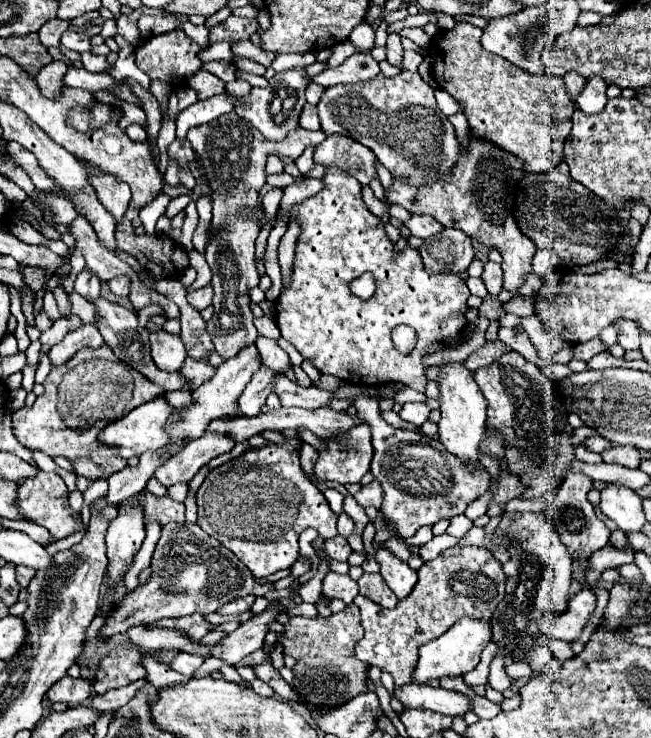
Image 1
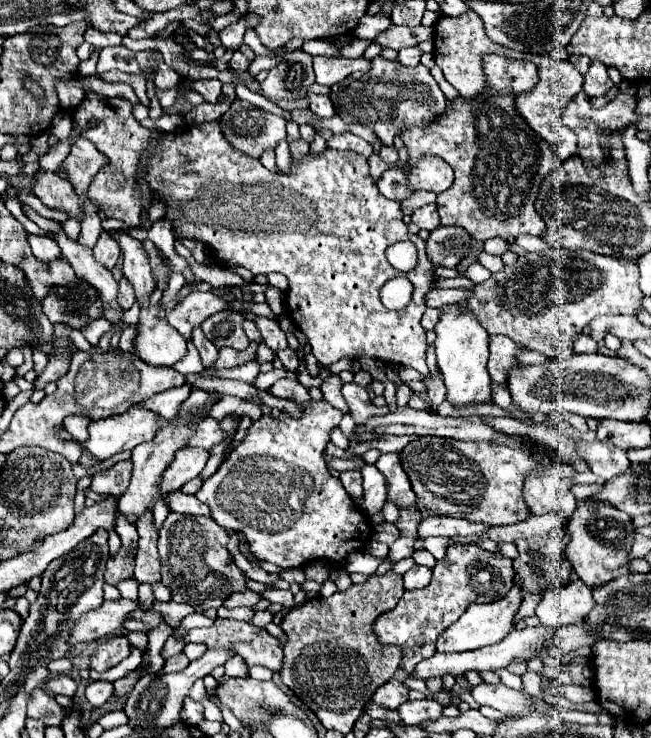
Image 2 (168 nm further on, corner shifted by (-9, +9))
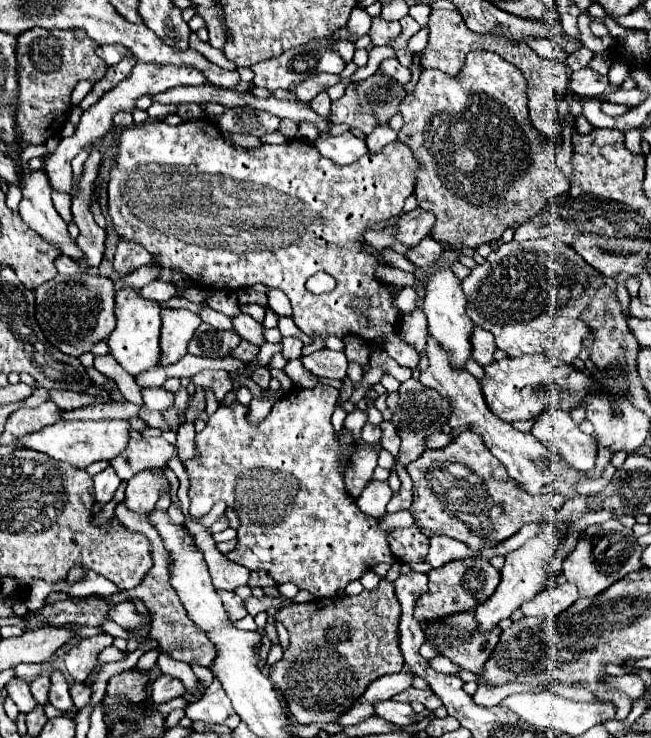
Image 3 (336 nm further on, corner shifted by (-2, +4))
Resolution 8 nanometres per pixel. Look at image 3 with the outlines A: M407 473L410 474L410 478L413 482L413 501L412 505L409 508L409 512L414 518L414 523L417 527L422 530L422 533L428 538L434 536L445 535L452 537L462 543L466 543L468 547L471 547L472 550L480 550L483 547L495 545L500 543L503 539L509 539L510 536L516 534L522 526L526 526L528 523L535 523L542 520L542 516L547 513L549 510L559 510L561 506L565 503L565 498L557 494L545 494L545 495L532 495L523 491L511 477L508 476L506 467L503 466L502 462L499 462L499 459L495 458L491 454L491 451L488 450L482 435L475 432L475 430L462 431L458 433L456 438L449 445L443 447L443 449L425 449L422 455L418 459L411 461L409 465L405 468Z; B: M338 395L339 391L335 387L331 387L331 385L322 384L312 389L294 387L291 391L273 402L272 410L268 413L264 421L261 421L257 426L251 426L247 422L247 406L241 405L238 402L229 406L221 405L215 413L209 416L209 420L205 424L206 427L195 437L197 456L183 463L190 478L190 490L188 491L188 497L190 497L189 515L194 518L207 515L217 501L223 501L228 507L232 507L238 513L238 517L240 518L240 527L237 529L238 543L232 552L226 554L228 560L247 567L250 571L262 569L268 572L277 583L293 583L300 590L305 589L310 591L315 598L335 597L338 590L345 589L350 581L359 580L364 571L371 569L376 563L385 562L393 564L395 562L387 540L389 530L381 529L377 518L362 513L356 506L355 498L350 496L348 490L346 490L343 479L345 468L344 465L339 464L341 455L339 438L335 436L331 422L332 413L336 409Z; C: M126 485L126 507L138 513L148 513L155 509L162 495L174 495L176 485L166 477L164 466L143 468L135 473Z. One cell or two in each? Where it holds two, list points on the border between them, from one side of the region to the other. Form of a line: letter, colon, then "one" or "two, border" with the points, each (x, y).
A: one
B: one
C: one

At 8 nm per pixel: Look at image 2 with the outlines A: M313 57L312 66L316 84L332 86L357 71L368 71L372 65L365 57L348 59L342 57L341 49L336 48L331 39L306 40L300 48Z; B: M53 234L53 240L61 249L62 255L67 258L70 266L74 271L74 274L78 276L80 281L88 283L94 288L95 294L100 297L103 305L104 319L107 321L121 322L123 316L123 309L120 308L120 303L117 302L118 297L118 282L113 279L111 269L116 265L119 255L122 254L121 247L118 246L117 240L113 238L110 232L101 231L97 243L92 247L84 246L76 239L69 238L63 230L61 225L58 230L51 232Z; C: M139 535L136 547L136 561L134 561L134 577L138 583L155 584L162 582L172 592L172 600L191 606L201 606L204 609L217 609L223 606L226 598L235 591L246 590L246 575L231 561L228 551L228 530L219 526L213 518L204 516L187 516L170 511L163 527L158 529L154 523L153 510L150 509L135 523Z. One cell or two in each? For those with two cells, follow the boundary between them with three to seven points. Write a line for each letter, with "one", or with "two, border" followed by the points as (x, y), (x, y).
A: two, border (314, 57), (316, 55), (341, 57)
B: two, border (92, 247), (93, 256), (110, 269)
C: two, border (159, 529), (157, 549), (161, 580)

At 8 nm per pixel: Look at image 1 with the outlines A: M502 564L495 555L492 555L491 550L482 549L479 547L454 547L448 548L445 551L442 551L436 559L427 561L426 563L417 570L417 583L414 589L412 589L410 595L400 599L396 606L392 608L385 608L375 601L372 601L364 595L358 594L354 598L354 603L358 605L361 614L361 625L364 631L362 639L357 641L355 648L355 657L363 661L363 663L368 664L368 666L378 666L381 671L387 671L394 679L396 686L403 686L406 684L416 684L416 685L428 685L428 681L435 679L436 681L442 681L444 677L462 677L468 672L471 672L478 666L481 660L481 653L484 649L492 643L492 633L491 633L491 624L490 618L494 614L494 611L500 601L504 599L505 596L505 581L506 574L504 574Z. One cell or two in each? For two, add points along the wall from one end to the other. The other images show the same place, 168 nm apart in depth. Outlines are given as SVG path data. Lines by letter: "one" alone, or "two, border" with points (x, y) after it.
A: two, border (489, 622), (470, 616), (461, 617), (449, 629), (426, 642), (418, 650), (411, 683)

